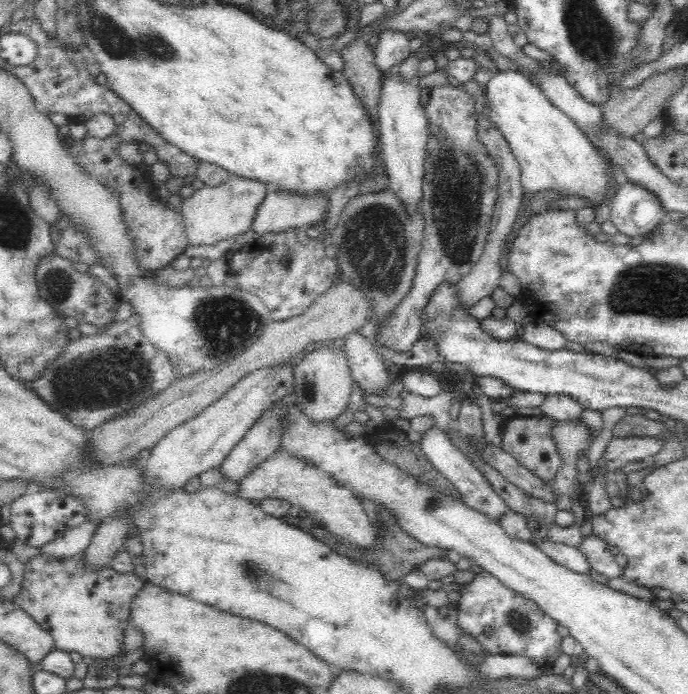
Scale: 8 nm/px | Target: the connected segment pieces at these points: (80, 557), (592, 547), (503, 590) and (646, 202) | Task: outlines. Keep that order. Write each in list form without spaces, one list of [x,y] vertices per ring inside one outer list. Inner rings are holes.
[[[41,552],[24,565],[22,578],[21,589],[12,601],[52,633],[55,649],[76,651],[84,659],[105,660],[108,664],[112,656],[122,656],[132,601],[146,583],[138,575],[118,572],[111,566],[92,567],[84,561],[84,553],[58,559]]]
[[[590,535],[582,539],[579,549],[584,553],[590,568],[598,574],[608,578],[618,578],[622,574],[622,567],[614,561],[614,554],[610,552],[610,545],[599,536]]]
[[[482,570],[474,575],[474,579],[470,583],[462,585],[460,589],[460,599],[456,603],[457,609],[457,625],[460,632],[468,633],[482,645],[482,650],[487,650],[494,655],[522,655],[528,657],[537,666],[544,662],[554,662],[562,653],[562,637],[558,635],[557,622],[548,616],[538,604],[524,597],[518,592],[514,592],[502,581],[498,580],[494,575]],[[486,628],[494,630],[492,634],[483,633]]]
[[[627,179],[621,180],[610,207],[609,220],[618,233],[630,238],[651,234],[658,224],[667,220],[667,211],[658,197]]]

